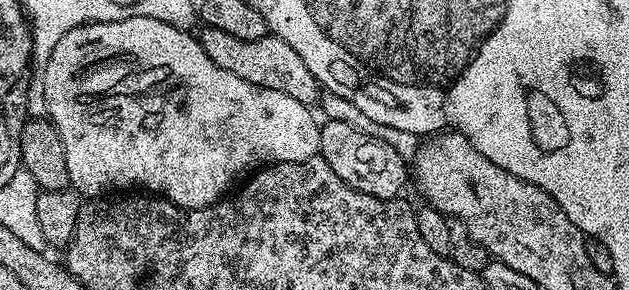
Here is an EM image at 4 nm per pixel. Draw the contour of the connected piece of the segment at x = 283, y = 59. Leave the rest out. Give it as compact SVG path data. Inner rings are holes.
M205 26L200 29L199 39L203 50L207 50L207 58L211 58L215 66L231 70L235 78L243 78L243 82L263 86L267 90L279 90L279 94L291 94L291 98L310 106L318 103L319 85L316 78L311 70L307 70L303 58L299 58L299 54L295 54L295 50L291 50L283 38L270 34L255 42L243 42L243 38L235 38L224 30Z

